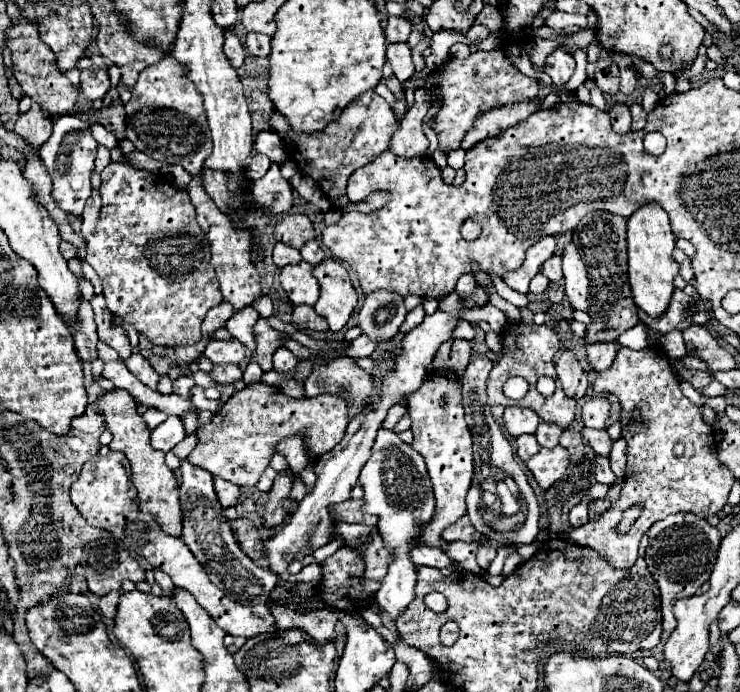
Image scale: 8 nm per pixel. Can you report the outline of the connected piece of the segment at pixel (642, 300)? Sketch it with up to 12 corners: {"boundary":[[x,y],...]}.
{"boundary":[[653,201],[627,219],[629,283],[651,317],[679,273],[669,215]]}

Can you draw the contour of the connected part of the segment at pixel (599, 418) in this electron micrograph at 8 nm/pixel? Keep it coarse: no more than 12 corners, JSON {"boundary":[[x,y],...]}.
{"boundary":[[591,399],[583,405],[585,427],[605,429],[609,401]]}

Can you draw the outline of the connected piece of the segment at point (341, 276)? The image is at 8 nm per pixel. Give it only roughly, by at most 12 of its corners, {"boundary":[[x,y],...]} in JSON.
{"boundary":[[339,261],[313,269],[321,287],[315,311],[341,331],[357,291]]}

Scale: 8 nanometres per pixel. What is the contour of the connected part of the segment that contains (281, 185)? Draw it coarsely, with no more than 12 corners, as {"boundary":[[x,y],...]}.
{"boundary":[[271,163],[253,181],[253,199],[271,213],[293,207],[293,189]]}

